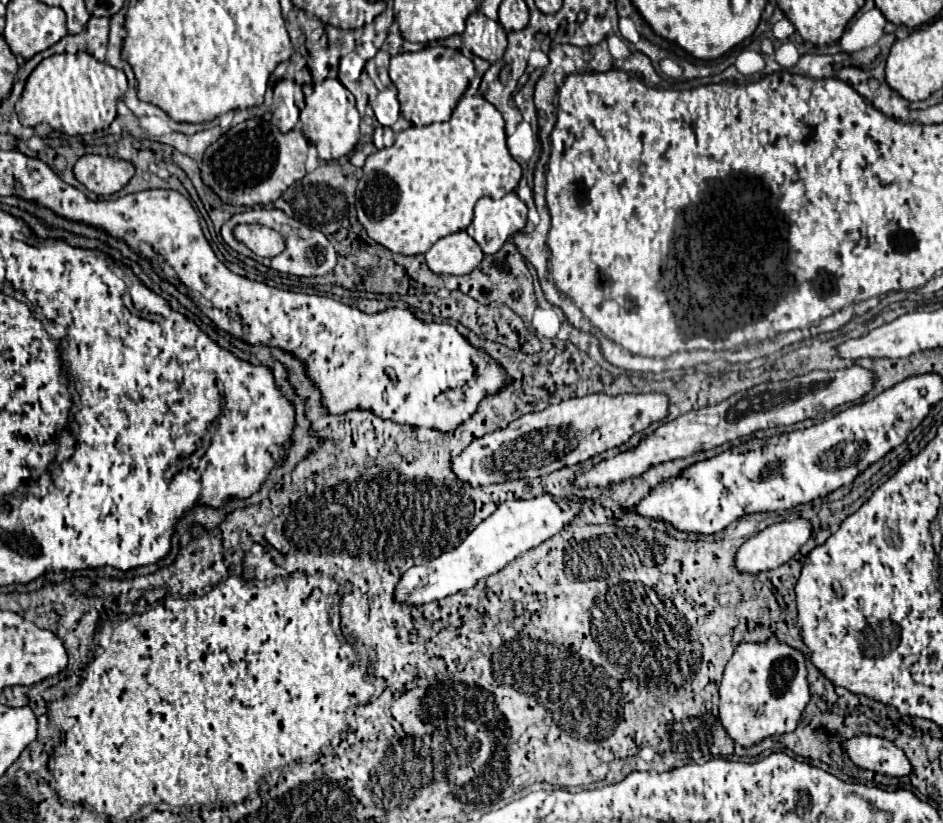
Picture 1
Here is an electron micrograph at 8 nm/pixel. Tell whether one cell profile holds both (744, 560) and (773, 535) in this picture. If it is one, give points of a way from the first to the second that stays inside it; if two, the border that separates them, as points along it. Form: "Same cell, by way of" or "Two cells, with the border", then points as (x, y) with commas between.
Same cell, by way of (755, 543)

